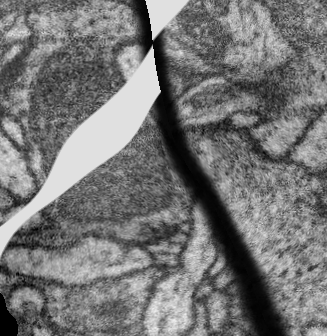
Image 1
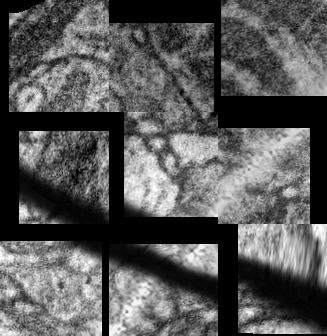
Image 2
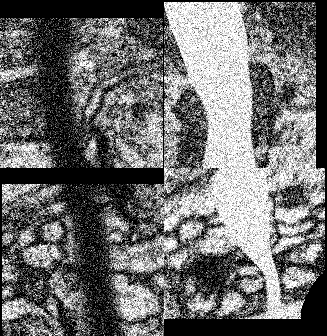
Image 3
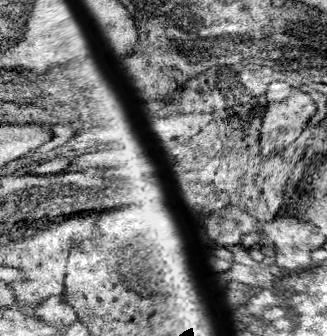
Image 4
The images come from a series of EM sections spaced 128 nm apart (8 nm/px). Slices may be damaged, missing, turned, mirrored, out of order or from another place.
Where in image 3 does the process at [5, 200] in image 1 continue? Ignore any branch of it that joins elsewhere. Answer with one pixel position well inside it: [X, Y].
[307, 255]

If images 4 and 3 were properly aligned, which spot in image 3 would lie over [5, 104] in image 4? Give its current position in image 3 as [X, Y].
[6, 139]

